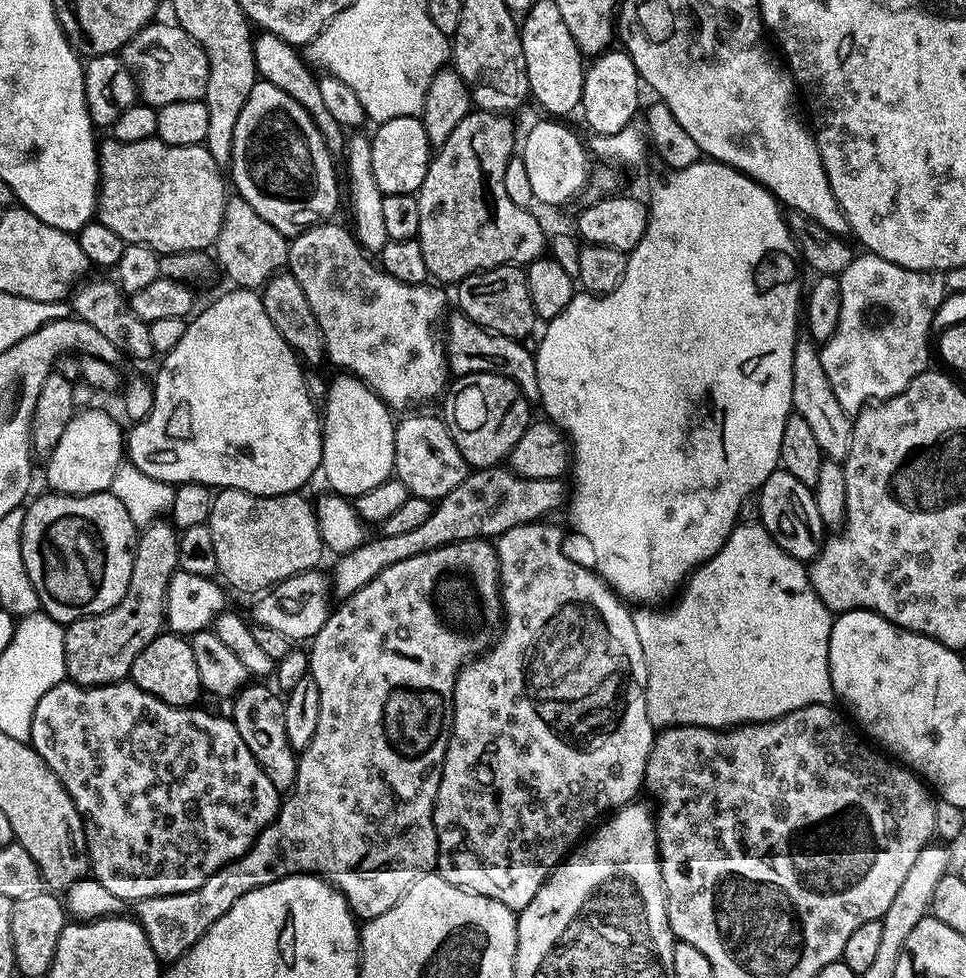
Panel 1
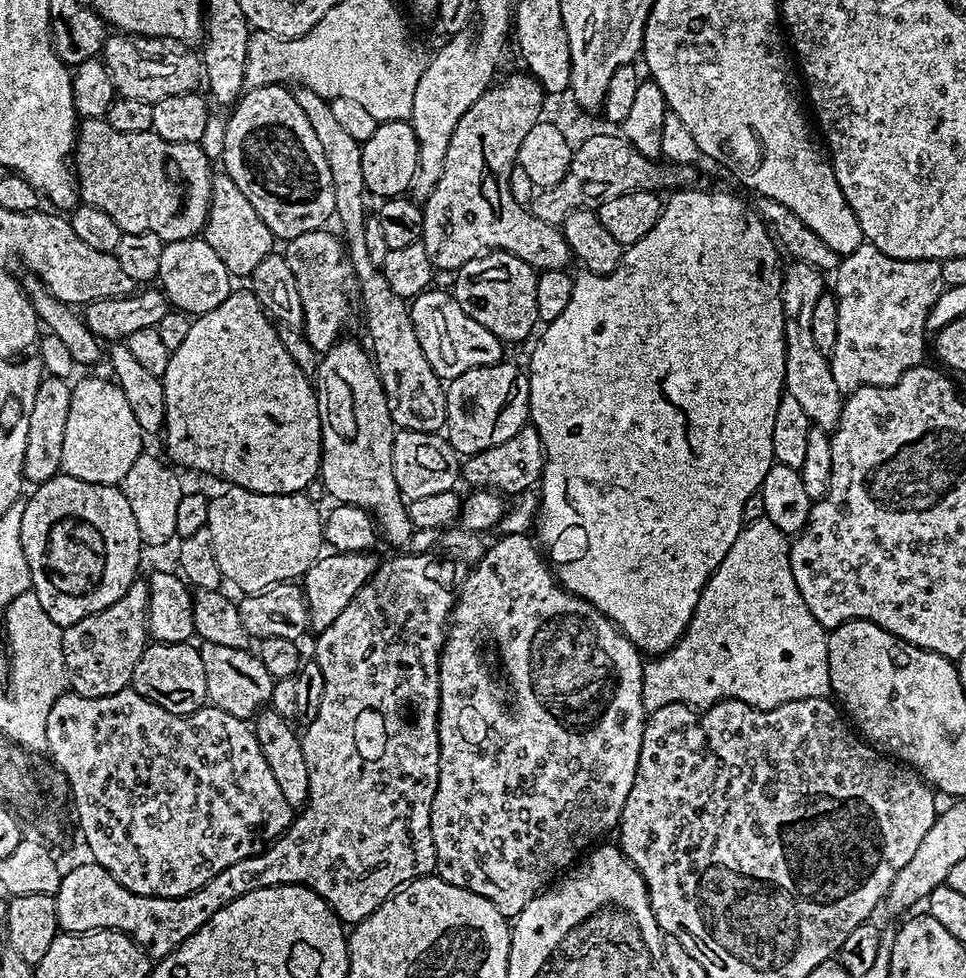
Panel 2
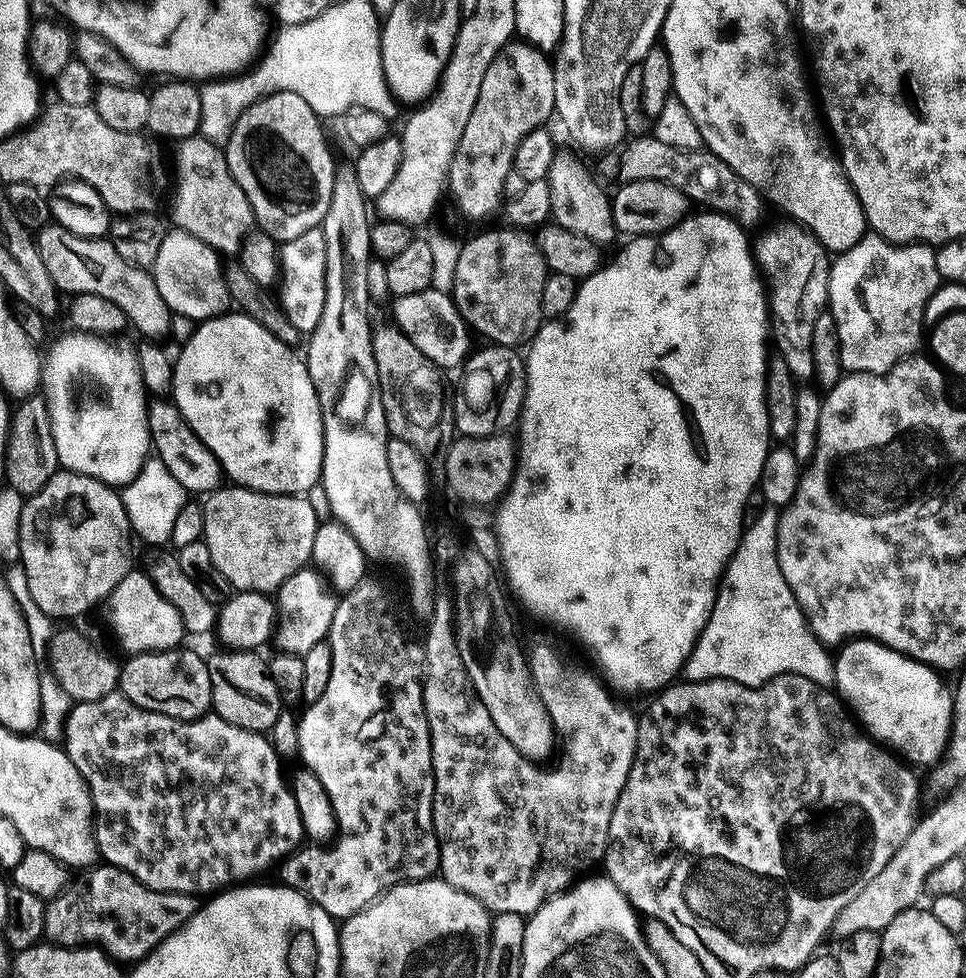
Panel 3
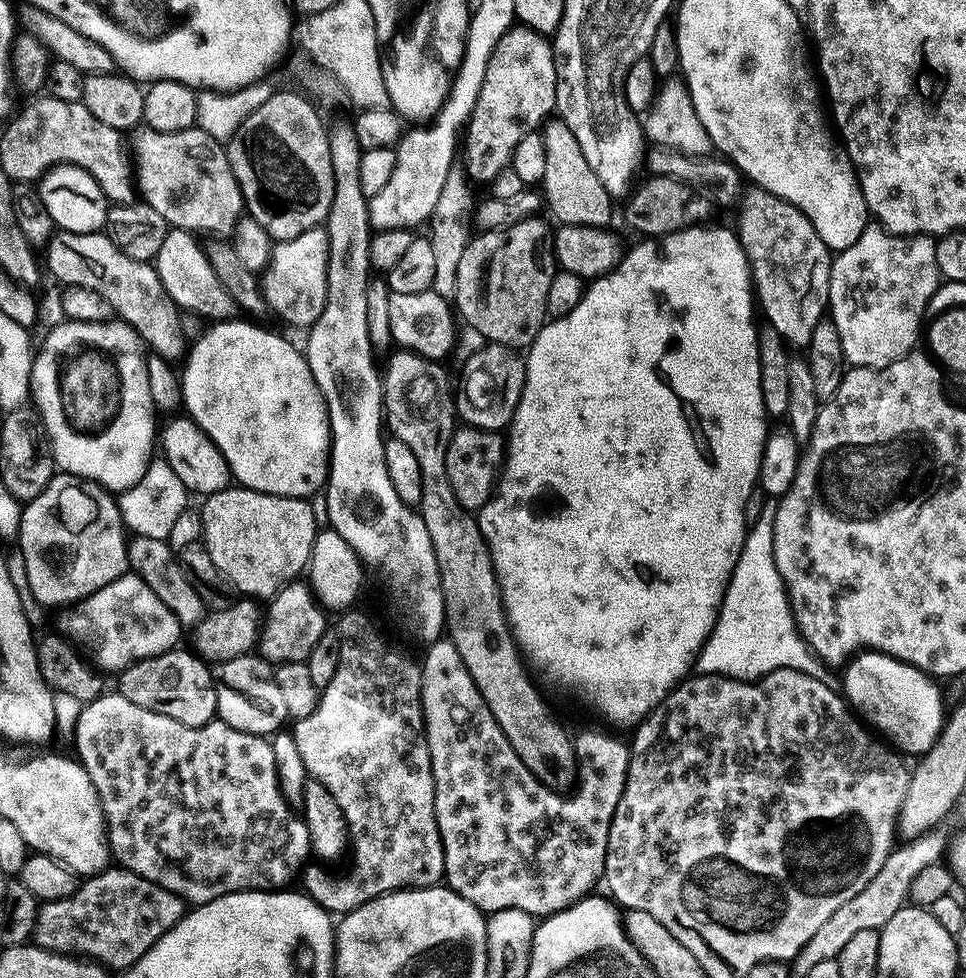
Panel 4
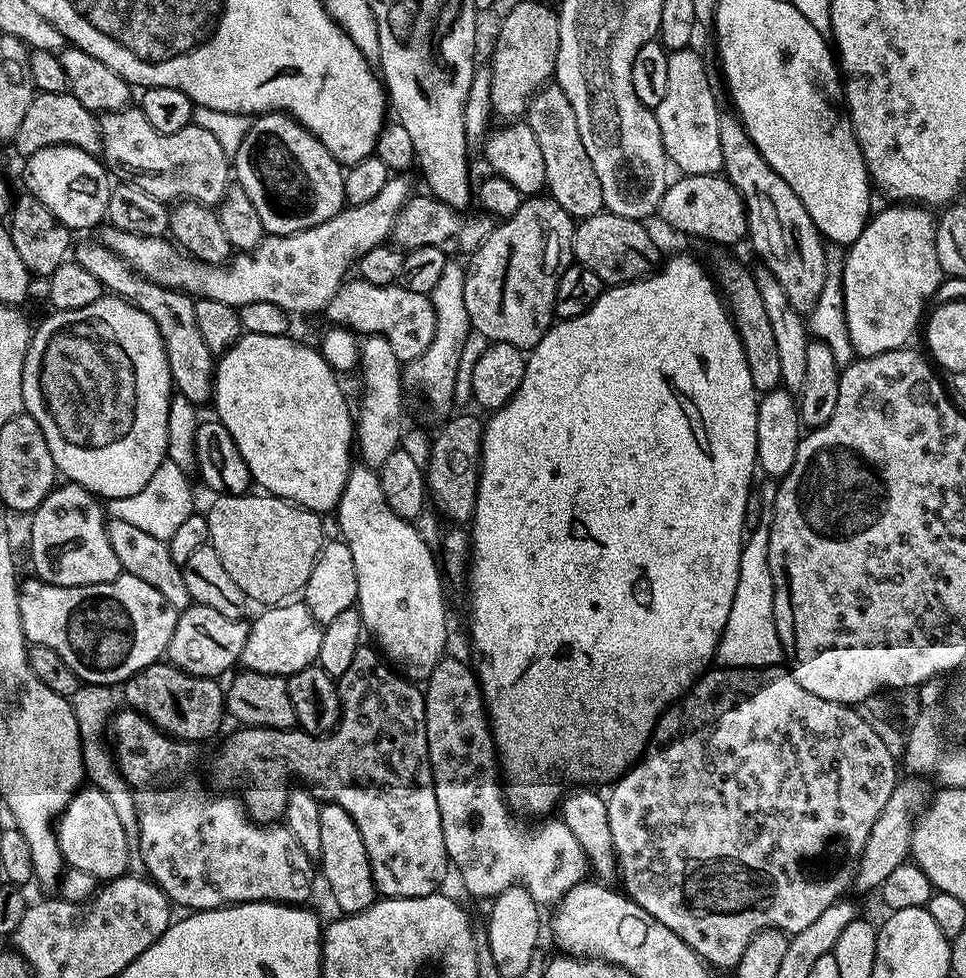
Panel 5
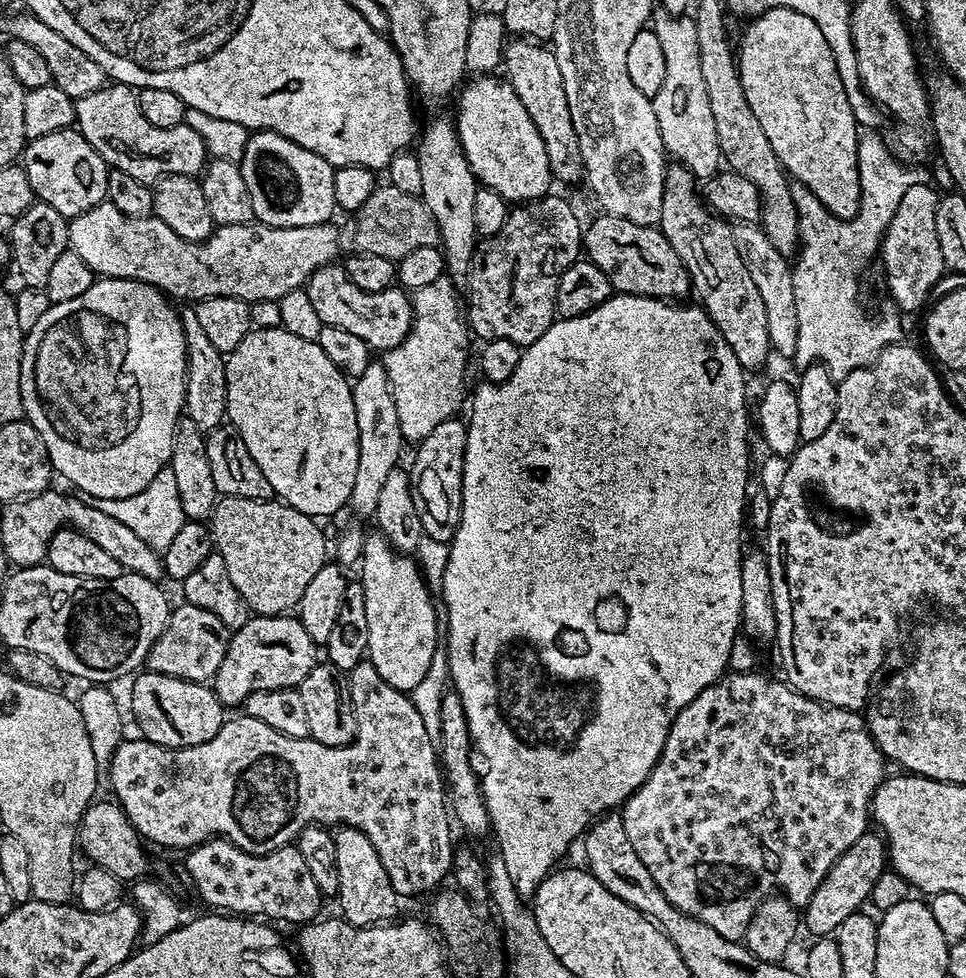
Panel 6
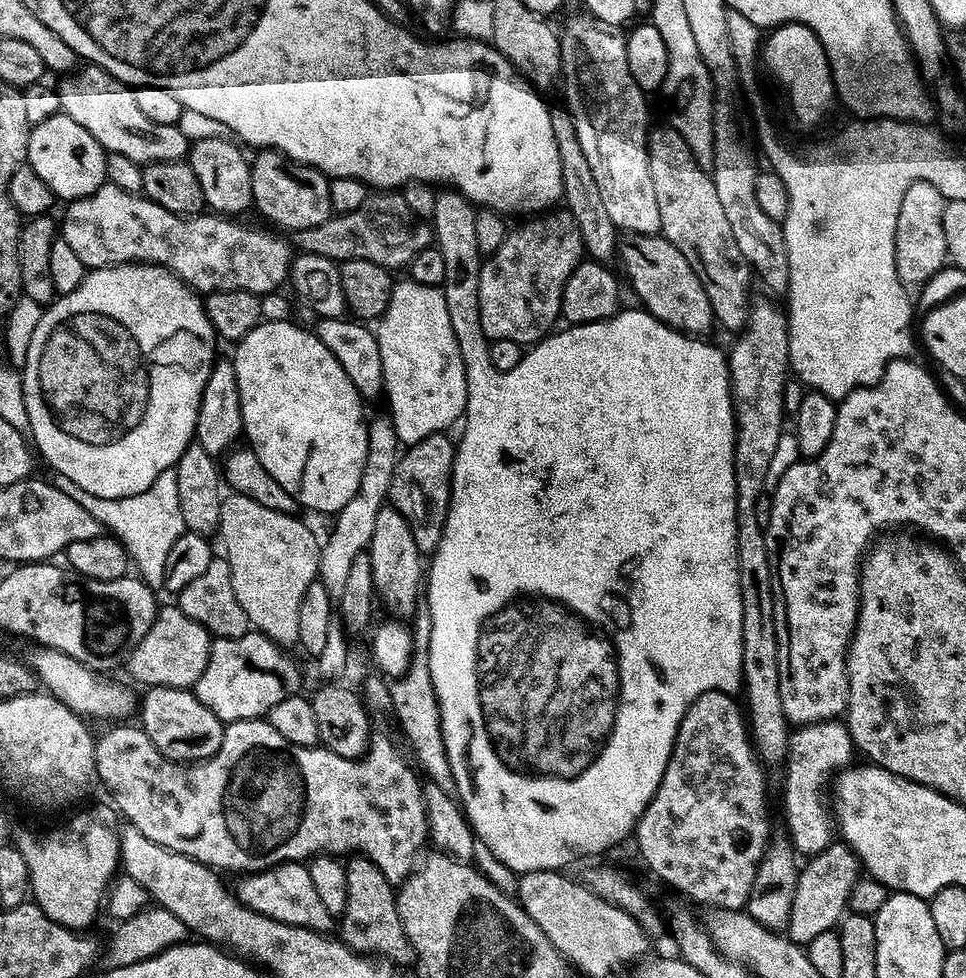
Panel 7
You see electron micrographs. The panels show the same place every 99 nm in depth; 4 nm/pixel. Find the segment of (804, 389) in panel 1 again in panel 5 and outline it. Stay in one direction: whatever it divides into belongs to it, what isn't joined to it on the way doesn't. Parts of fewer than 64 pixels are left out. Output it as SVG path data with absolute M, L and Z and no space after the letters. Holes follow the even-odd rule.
M728 114L721 119L720 137L722 172L744 199L748 215L747 239L752 240L753 250L760 255L759 263L781 283L794 310L801 314L811 312L828 277L829 257L824 256L825 241L810 214L806 214L806 206L798 202L798 194L794 194L794 190L790 190L774 170L770 170L735 115Z

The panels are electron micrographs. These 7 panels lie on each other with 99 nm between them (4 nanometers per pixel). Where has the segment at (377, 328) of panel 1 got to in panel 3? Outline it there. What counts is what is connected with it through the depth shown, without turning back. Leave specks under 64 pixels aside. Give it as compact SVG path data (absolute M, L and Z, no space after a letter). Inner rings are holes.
M323 227L311 228L298 238L283 241L280 248L280 264L282 281L279 285L281 288L278 303L290 318L290 322L294 322L294 326L298 326L298 330L302 334L311 334L318 326L326 306L326 242Z

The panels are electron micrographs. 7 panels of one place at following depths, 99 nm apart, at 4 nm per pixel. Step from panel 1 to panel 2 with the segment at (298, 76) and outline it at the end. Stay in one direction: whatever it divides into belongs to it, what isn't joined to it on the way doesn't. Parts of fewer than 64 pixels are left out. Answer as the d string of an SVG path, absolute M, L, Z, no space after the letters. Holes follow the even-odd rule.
M297 87L293 91L295 101L302 107L302 112L310 121L314 134L321 143L327 165L330 166L331 181L334 182L335 217L344 230L344 242L349 263L360 260L360 256L370 256L367 253L365 226L367 224L368 210L364 208L366 189L362 178L361 143L352 138L349 133L335 120L332 105L324 97L314 93L309 88Z

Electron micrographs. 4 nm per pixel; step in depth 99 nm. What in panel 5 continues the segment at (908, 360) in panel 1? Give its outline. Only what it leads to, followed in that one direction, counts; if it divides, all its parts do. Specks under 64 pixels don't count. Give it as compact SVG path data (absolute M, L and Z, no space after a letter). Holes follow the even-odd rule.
M892 202L887 206L889 208L884 208L881 212L879 209L869 219L862 234L858 234L853 244L847 245L845 252L848 253L842 256L840 281L844 295L846 330L850 334L853 353L860 358L886 354L895 348L905 347L920 315L921 320L925 315L924 303L933 299L941 281L945 279L936 249L937 217L931 216L927 207L911 202Z

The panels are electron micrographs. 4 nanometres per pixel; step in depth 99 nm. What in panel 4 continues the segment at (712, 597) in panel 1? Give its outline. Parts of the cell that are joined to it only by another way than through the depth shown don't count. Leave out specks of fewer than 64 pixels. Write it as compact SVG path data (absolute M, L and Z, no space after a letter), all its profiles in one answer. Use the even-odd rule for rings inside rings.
M765 504L762 508L761 518L758 522L754 523L752 528L747 529L744 537L744 545L740 551L740 557L738 562L734 566L732 571L732 577L728 583L728 589L724 591L724 600L720 604L720 613L716 619L716 625L712 627L712 633L708 636L708 641L704 644L704 647L700 649L697 657L695 667L699 669L701 673L710 676L728 676L731 680L759 680L760 677L770 674L774 670L782 670L783 668L789 668L790 670L798 670L799 672L815 673L817 671L816 664L818 665L817 657L814 655L808 644L801 638L799 630L796 628L796 620L792 617L792 606L788 602L788 589L784 587L784 580L778 574L778 566L774 562L774 518L772 514L772 504Z

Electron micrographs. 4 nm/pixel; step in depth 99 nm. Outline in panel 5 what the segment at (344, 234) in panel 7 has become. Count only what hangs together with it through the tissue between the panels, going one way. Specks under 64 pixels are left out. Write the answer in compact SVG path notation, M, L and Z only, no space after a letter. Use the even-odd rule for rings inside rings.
M413 194L408 197L392 227L391 243L405 252L418 250L418 246L438 246L438 250L450 258L464 258L476 252L478 246L482 246L484 239L492 233L494 220L487 212L451 208L431 194L423 195Z

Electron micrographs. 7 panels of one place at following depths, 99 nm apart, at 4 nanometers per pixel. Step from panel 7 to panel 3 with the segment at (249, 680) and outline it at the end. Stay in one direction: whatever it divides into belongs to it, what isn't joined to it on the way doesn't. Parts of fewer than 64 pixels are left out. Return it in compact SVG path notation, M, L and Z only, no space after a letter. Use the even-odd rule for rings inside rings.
M315 567L299 568L278 589L278 629L274 634L275 647L282 652L303 656L314 646L325 643L330 626L334 622L334 610L338 596L329 581Z

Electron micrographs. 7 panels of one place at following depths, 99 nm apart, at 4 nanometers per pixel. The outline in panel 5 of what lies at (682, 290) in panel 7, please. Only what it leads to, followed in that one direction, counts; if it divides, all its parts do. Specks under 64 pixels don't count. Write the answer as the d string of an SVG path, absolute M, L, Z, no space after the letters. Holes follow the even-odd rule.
M610 211L585 216L579 221L572 239L572 255L575 263L586 270L594 270L605 286L628 284L632 280L642 280L661 263L662 255L656 249L650 233L639 220L622 218Z

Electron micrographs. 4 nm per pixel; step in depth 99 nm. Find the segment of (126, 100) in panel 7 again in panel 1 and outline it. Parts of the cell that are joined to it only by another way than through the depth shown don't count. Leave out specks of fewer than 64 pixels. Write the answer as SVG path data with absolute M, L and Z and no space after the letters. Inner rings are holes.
M238 194L225 203L224 221L214 245L214 253L220 259L224 272L238 288L263 289L270 277L276 275L288 263L289 237L284 236L270 222L266 222Z

